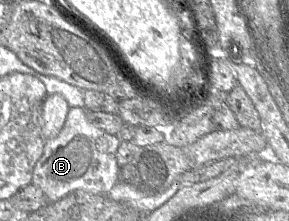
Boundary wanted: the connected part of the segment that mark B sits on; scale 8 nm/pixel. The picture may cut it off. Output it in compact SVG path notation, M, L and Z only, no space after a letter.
M70 107L59 134L45 141L43 154L33 170L32 183L45 193L49 203L59 201L76 190L107 195L118 181L116 153L120 144L118 136L89 122L85 108Z

